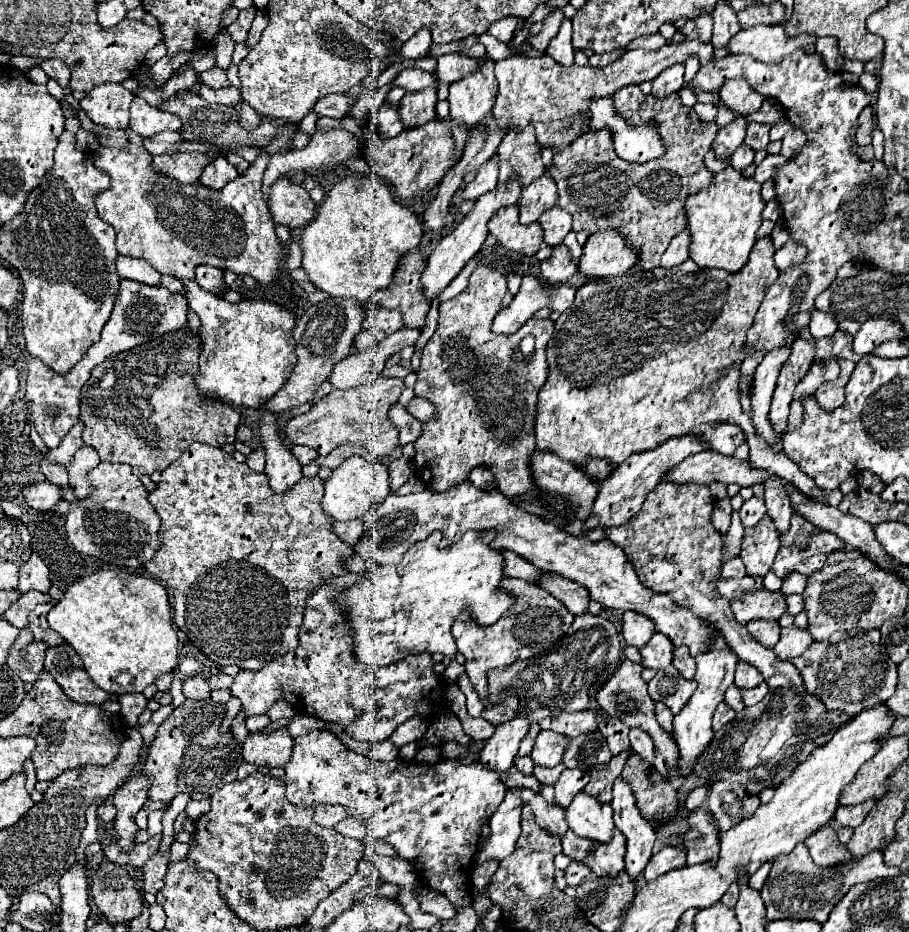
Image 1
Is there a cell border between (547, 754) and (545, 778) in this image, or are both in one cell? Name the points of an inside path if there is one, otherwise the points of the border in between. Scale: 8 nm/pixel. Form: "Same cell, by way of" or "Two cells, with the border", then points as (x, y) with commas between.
Two cells, with the border (535, 766), (547, 766), (553, 768), (554, 766), (557, 766), (558, 764), (562, 763)

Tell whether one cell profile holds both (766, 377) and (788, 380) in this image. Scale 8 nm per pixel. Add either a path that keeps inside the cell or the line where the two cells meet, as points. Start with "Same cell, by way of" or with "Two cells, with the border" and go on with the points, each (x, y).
Two cells, with the border (782, 438), (771, 427), (768, 414), (778, 376), (782, 366), (790, 357), (791, 345)

